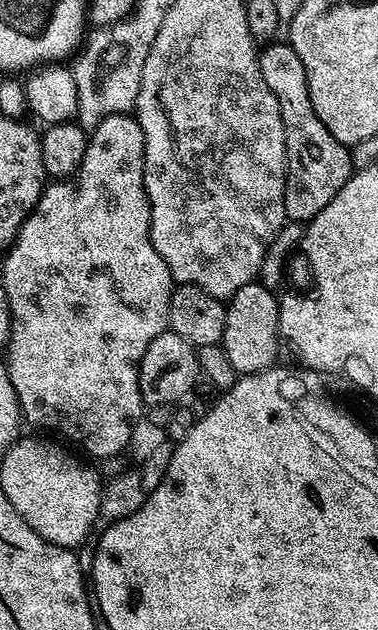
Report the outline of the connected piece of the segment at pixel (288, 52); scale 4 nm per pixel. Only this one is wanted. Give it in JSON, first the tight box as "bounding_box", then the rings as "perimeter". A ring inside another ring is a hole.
{"bounding_box":[257,42,353,222],"perimeter":[[[269,42],[258,51],[257,61],[263,74],[263,82],[267,82],[267,90],[275,94],[279,102],[279,114],[283,114],[283,134],[285,135],[285,215],[293,222],[308,222],[343,190],[343,186],[353,175],[353,157],[350,149],[341,144],[319,122],[319,114],[315,114],[315,106],[311,106],[311,98],[305,81],[303,62],[299,62],[299,54],[287,43]]]}

